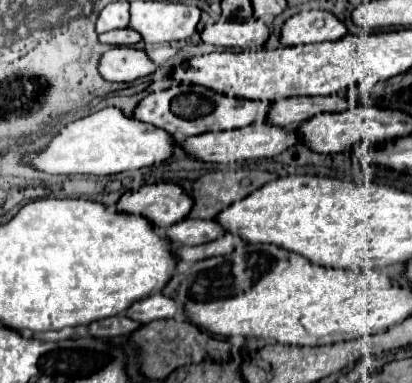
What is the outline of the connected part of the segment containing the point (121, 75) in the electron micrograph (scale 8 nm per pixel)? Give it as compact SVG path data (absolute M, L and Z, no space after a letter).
M113 47L103 53L99 61L99 73L105 81L131 83L139 77L151 75L157 65L145 55L145 51L135 47Z

